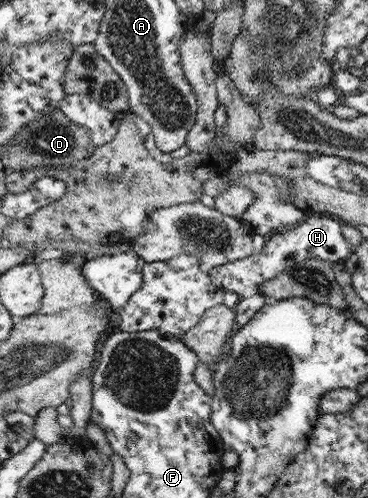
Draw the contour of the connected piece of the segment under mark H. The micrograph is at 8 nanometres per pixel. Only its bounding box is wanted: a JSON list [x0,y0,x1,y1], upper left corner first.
[208,213,352,300]

